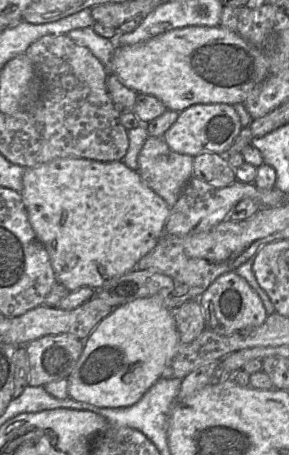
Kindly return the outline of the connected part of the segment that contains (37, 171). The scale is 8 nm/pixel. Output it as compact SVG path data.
M57 158L40 166L25 168L22 183L23 189L20 194L29 223L37 239L44 245L49 254L56 282L67 288L69 292L76 291L81 287L101 288L110 279L122 276L136 268L139 260L157 245L164 234L165 224L171 209L160 196L144 183L137 171L128 168L122 161L100 162L80 158Z

